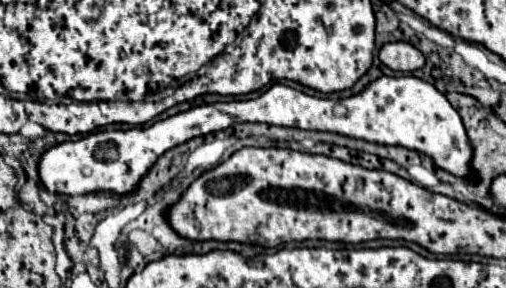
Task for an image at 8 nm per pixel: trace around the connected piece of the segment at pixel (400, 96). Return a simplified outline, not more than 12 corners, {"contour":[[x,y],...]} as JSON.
{"contour":[[416,76],[316,98],[274,84],[148,128],[48,148],[54,194],[126,194],[166,150],[234,122],[336,132],[468,176],[462,120]]}

